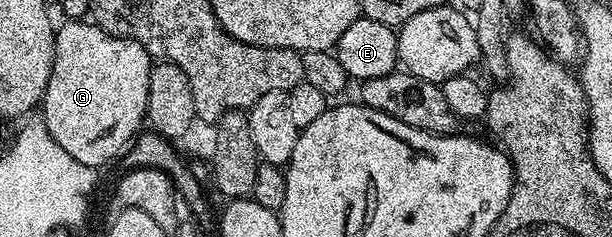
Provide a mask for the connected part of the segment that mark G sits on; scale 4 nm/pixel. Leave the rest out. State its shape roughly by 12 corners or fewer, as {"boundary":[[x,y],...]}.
{"boundary":[[67,21],[41,118],[81,165],[147,117],[151,54]]}

